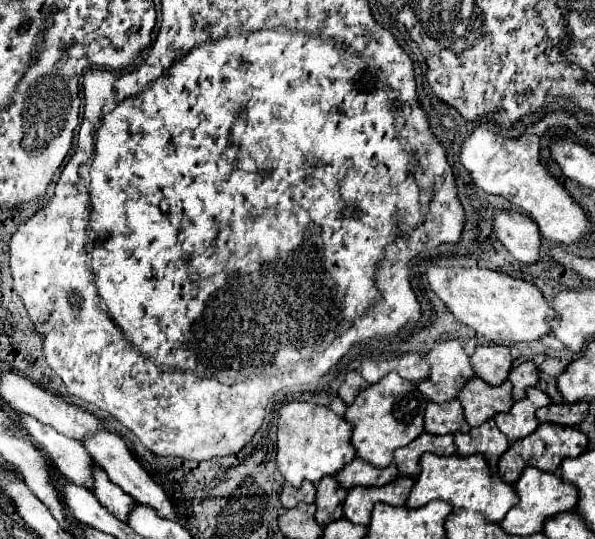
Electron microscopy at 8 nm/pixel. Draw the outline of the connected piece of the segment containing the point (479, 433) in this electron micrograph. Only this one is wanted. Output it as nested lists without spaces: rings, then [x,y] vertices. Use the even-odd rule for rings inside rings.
[[[490,418],[482,426],[470,428],[470,432],[466,434],[456,432],[454,446],[456,446],[456,454],[460,456],[470,456],[470,454],[484,456],[490,466],[490,472],[494,474],[498,470],[498,458],[506,452],[510,444],[506,436],[502,436],[502,432],[498,430],[496,422]]]

